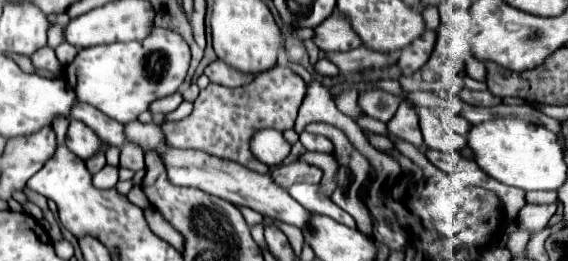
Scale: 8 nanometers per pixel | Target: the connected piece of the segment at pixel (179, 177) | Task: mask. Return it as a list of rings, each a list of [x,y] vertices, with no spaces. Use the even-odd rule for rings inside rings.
[[[132,121],[132,123],[126,123],[128,131],[128,143],[136,143],[142,151],[156,151],[162,161],[166,163],[166,171],[168,171],[168,179],[174,183],[174,185],[184,185],[184,187],[196,187],[200,191],[206,191],[214,197],[220,197],[220,199],[226,199],[234,205],[244,205],[244,207],[250,207],[266,217],[274,217],[274,219],[280,219],[284,223],[292,223],[296,227],[306,227],[308,221],[310,221],[310,213],[308,209],[304,209],[296,199],[290,197],[288,191],[284,191],[282,187],[274,185],[272,179],[268,175],[260,175],[260,173],[254,173],[246,167],[242,167],[240,163],[234,163],[234,161],[228,161],[228,159],[220,159],[220,157],[214,157],[214,155],[208,155],[204,151],[192,151],[192,149],[168,149],[166,143],[164,143],[164,133],[160,133],[160,123],[138,123],[138,121]]]

